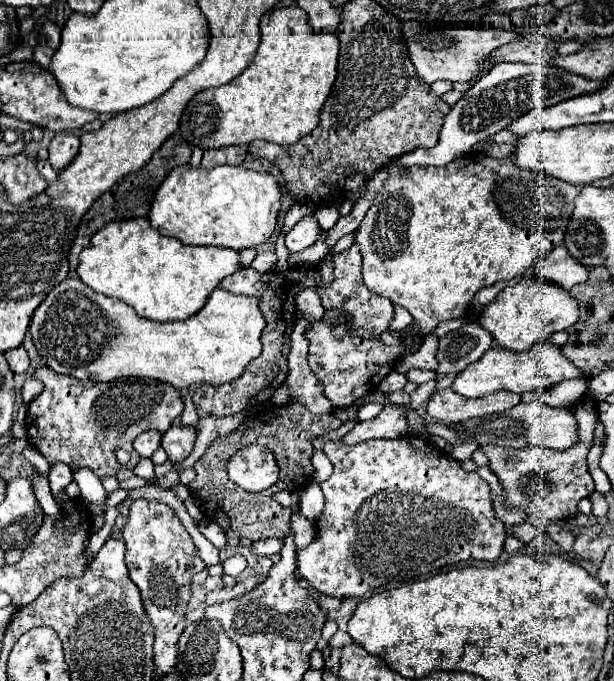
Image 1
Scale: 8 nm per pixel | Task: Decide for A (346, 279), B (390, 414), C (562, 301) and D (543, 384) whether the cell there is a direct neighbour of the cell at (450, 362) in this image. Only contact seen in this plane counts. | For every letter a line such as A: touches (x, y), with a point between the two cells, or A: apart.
A: apart
B: apart
C: touches (486, 330)
D: touches (474, 361)

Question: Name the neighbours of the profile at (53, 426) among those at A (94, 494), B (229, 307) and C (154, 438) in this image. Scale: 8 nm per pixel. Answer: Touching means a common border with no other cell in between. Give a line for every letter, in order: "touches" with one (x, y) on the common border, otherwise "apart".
A: touches (89, 469)
B: touches (113, 380)
C: touches (142, 433)

